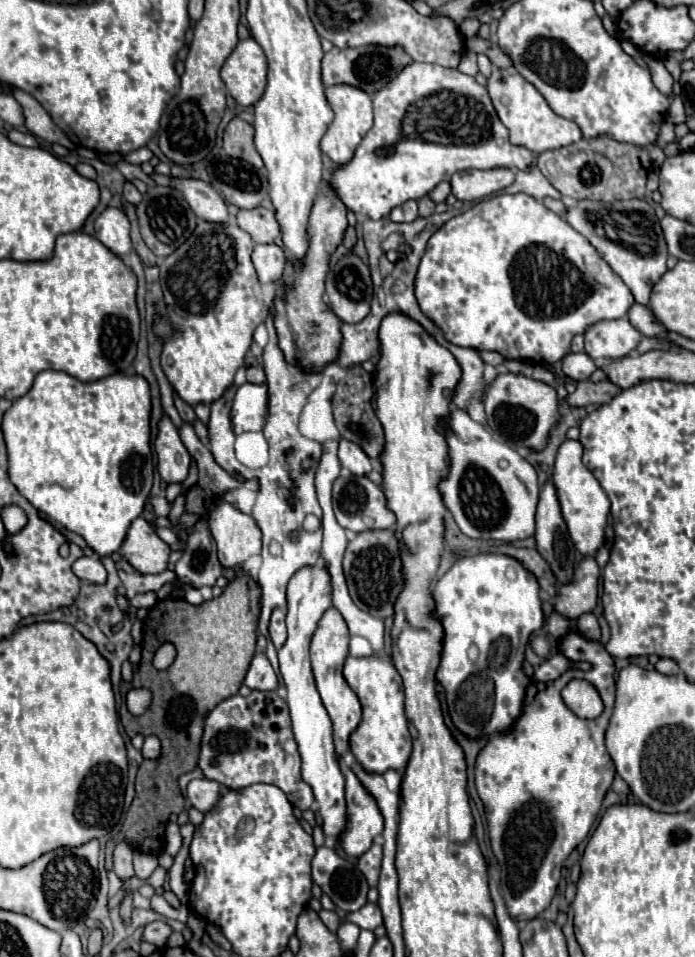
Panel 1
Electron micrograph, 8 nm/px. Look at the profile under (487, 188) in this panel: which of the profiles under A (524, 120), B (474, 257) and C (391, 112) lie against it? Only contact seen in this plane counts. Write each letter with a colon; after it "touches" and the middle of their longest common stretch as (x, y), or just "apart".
A: apart
B: touches (487, 196)
C: touches (482, 169)

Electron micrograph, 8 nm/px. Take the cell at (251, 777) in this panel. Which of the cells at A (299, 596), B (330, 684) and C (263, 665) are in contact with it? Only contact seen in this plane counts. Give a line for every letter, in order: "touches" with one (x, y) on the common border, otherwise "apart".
A: touches (299, 754)
B: apart
C: touches (262, 690)

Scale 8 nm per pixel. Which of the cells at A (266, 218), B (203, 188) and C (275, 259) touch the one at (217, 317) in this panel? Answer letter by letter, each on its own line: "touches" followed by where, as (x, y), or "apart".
A: touches (244, 231)
B: touches (213, 222)
C: touches (254, 267)

